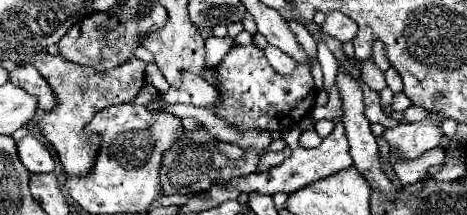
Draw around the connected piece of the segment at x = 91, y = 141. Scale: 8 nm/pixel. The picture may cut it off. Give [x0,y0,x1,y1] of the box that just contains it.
[26,52,146,176]

